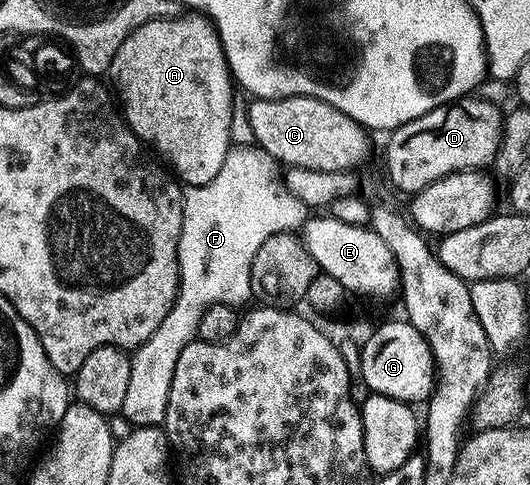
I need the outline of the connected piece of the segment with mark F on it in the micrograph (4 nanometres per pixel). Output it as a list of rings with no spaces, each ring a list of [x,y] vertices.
[[[259,146],[236,147],[229,147],[222,162],[222,170],[214,174],[210,183],[192,186],[185,191],[184,217],[180,231],[180,291],[170,314],[162,318],[162,326],[158,326],[152,337],[135,349],[131,357],[130,386],[126,386],[126,402],[122,402],[120,407],[120,412],[129,420],[129,425],[163,425],[178,354],[182,354],[191,340],[197,339],[205,309],[212,304],[240,306],[248,295],[253,295],[252,263],[254,254],[258,254],[258,246],[262,246],[262,242],[266,242],[266,238],[276,232],[299,229],[309,219],[310,209],[288,189],[281,165],[269,152]]]

